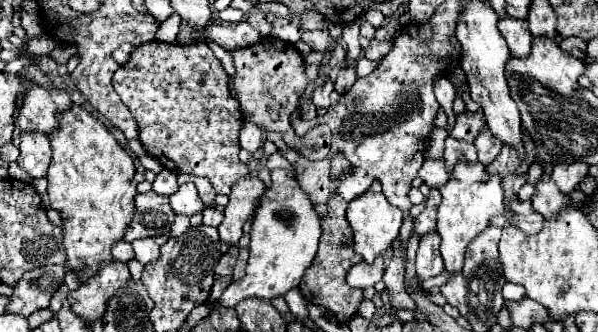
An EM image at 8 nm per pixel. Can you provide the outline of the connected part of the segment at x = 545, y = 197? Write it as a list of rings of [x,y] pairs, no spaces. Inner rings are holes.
[[[543,172],[541,180],[535,186],[535,194],[531,198],[531,204],[537,212],[541,212],[543,216],[549,218],[549,216],[555,216],[559,210],[563,210],[565,206],[569,206],[571,200],[569,200],[569,196],[559,192],[555,182],[551,180],[551,174]]]

